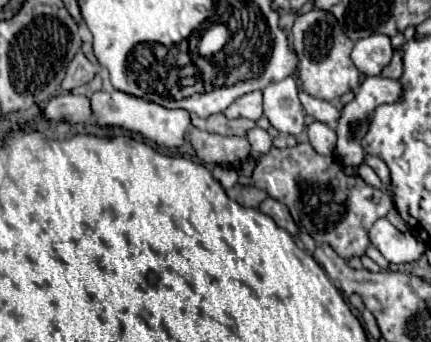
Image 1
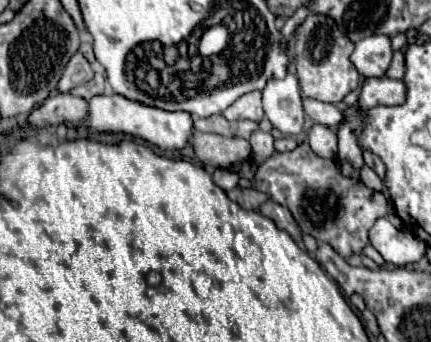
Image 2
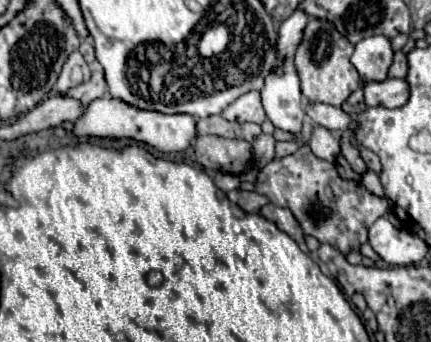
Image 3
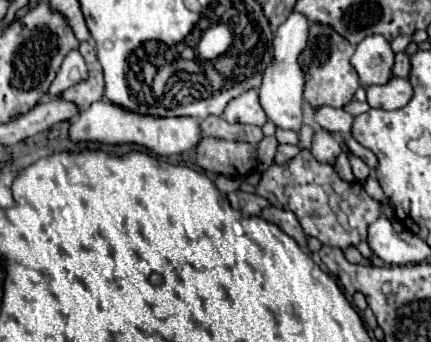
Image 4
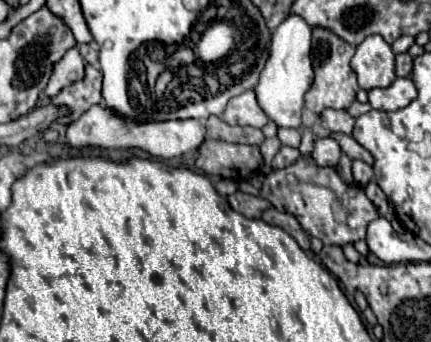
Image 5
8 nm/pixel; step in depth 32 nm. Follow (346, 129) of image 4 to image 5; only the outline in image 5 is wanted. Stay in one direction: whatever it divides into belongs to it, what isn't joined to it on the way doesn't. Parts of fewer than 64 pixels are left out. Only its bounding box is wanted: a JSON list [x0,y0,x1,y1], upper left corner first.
[320,108,354,134]

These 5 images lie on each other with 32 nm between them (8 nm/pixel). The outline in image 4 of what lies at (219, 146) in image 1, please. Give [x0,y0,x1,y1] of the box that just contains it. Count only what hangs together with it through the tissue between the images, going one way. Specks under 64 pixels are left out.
[196,136,256,178]

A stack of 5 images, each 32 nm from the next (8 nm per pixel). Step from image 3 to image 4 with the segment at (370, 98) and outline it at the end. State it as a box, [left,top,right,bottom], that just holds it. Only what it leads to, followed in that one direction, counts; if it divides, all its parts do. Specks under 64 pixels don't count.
[366,78,412,110]

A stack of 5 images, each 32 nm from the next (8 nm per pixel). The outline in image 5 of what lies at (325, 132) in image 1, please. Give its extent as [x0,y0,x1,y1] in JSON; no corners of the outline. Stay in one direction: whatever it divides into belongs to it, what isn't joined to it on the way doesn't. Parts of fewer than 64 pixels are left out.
[312,136,340,166]

